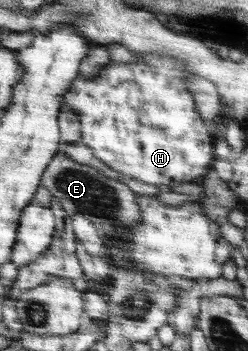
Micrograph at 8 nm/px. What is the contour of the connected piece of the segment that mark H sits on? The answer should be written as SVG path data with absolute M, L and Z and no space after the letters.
M135 52L133 55L138 57L134 64L117 64L111 60L97 77L78 75L64 94L62 108L69 105L80 118L80 140L114 171L150 185L171 186L202 177L214 159L212 141L206 125L198 117L192 93L186 91L186 71L178 65L180 61L169 55Z

